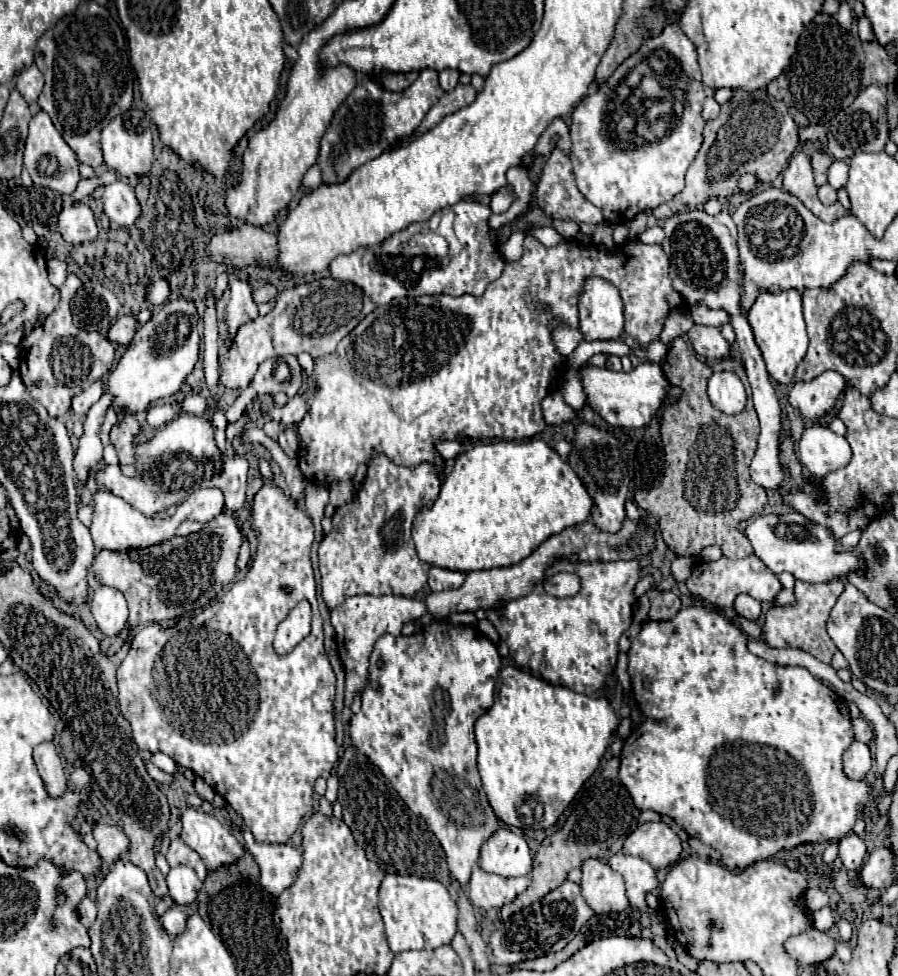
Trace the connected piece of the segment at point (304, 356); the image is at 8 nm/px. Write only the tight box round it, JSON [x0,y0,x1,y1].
[297,352,314,388]

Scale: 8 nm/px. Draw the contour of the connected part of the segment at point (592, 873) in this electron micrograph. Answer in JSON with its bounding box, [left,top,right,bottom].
[582,858,630,914]

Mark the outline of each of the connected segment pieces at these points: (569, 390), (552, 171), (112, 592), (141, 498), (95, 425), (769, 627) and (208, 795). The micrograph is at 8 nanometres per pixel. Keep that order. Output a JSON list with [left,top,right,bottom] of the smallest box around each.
[[562,368,586,410],[536,136,604,224],[90,586,128,636],[96,414,248,516],[74,394,110,486],[762,580,844,664],[194,776,214,802]]

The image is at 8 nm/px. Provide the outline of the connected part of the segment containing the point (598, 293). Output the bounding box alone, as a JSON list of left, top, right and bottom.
[580,278,624,340]

